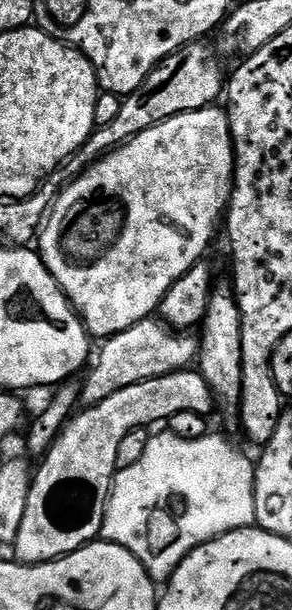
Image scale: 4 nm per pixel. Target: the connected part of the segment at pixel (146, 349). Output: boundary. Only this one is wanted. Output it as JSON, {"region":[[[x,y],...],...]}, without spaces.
{"region":[[[154,317],[133,324],[133,328],[125,328],[125,332],[117,332],[100,345],[103,346],[100,350],[98,347],[97,357],[94,359],[95,367],[93,362],[86,371],[87,379],[82,379],[82,405],[99,406],[101,400],[109,400],[113,392],[121,392],[121,388],[129,384],[188,369],[200,353],[200,343],[196,339],[194,342],[191,337],[190,333],[176,332]]]}

